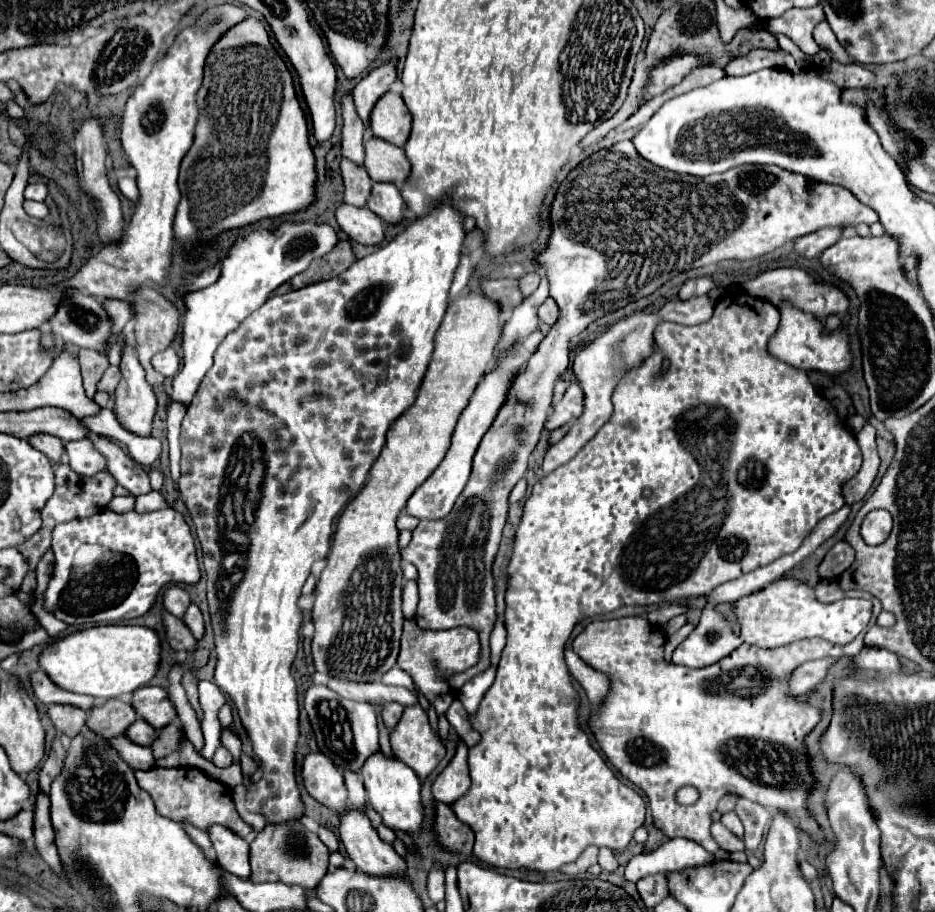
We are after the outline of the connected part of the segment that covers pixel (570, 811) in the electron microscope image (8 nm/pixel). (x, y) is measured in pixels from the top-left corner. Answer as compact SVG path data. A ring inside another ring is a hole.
M729 288L717 300L713 318L699 326L681 326L673 322L661 322L655 330L657 352L647 358L637 370L629 372L613 392L615 410L611 418L599 428L599 432L571 458L567 464L559 466L545 478L541 478L531 496L525 500L523 516L515 532L513 554L507 566L507 594L505 594L505 628L507 640L497 676L493 686L487 690L477 714L471 718L471 726L481 734L481 742L469 750L469 772L471 788L469 792L451 804L453 812L461 822L467 822L475 832L473 852L479 860L489 862L497 868L531 868L541 872L559 870L563 864L573 862L587 846L605 846L611 850L623 850L633 838L633 832L645 822L645 802L639 792L631 786L625 786L597 750L591 748L589 738L583 736L577 728L577 692L571 686L569 672L563 658L557 658L557 652L563 652L567 638L573 632L573 626L585 616L597 616L613 612L623 606L651 606L657 602L679 602L687 598L697 598L727 580L735 580L759 566L771 564L779 556L791 554L812 530L813 526L843 508L843 484L851 480L861 468L861 450L855 440L855 434L843 424L843 418L837 414L833 404L827 404L827 398L819 396L811 386L807 374L785 362L779 362L767 354L767 340L779 326L779 310L761 298L749 296L743 290ZM669 358L669 368L661 372L661 360ZM699 462L701 462L701 496L689 496L699 486ZM719 512L727 512L719 528Z

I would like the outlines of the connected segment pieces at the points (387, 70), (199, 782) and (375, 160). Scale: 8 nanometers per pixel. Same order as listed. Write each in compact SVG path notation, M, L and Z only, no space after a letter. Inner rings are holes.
M391 58L383 66L377 66L371 72L367 72L353 88L357 114L361 116L361 120L365 124L369 122L369 114L371 114L373 104L377 102L377 98L383 92L389 90L389 86L395 82L395 78L397 78L397 60Z
M155 766L151 770L137 770L135 778L137 778L137 784L145 792L149 792L149 796L155 802L157 814L161 814L161 816L167 816L179 824L191 824L201 832L205 832L205 828L209 828L209 824L225 824L225 828L237 832L237 836L241 836L241 838L249 838L249 834L253 832L235 812L231 790L225 784L219 784L217 780L203 774L199 768L191 768L191 766L159 768L159 766Z
M377 136L365 140L365 170L375 182L395 182L401 184L407 180L411 164L403 148L389 144Z

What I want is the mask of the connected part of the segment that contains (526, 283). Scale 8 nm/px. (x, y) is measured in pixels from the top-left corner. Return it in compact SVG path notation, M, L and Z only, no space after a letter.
M531 272L531 274L527 274L527 276L523 276L519 282L521 282L521 292L525 294L525 296L529 296L531 294L531 290L535 290L537 286L539 286L539 274L537 272Z

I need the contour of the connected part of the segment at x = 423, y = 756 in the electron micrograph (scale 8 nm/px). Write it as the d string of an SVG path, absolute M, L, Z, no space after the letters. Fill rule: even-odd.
M421 706L405 708L399 724L391 732L391 748L397 760L415 770L425 780L445 756L445 746L431 730Z

